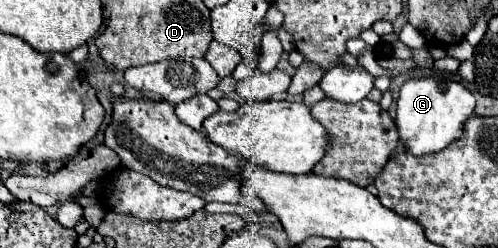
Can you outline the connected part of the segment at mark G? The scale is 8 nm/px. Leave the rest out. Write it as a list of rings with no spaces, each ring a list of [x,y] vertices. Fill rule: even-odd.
[[[421,77],[407,79],[401,85],[397,99],[397,131],[411,155],[429,155],[447,147],[451,141],[459,139],[463,123],[475,109],[473,93],[459,81],[441,77]]]

